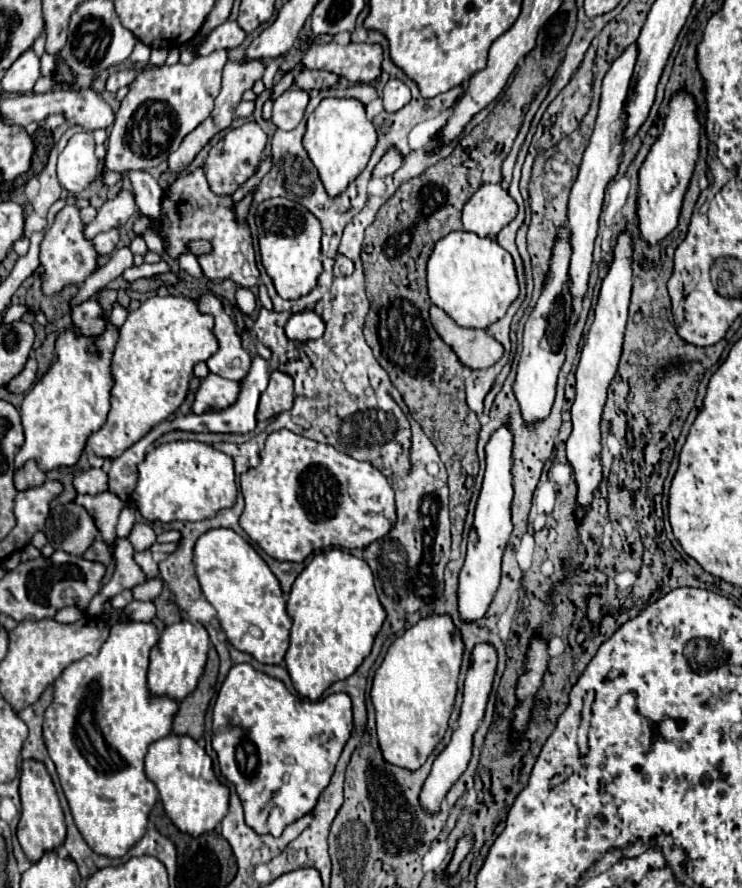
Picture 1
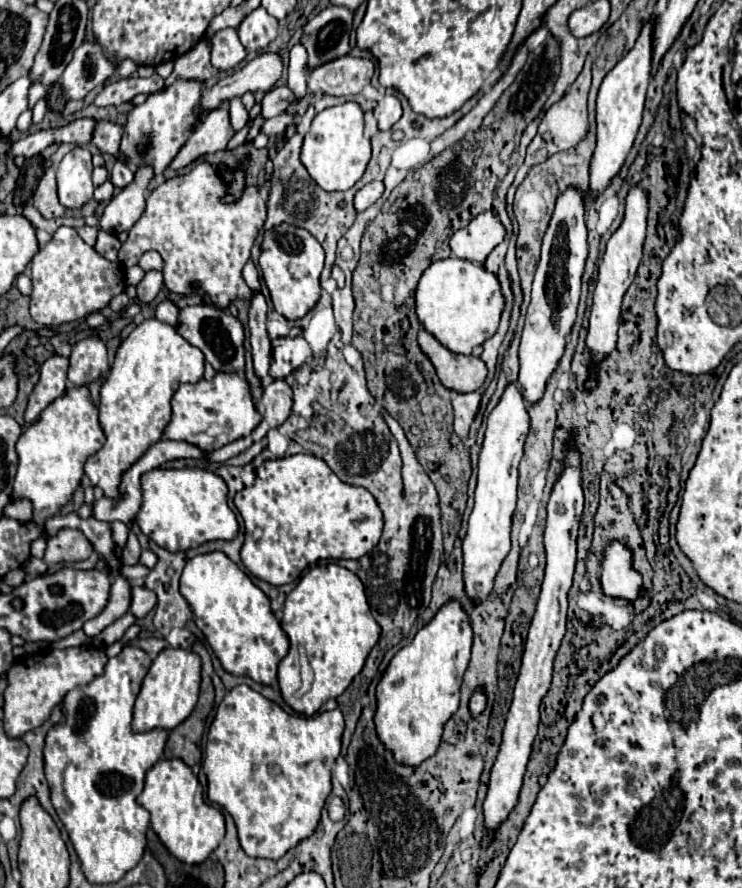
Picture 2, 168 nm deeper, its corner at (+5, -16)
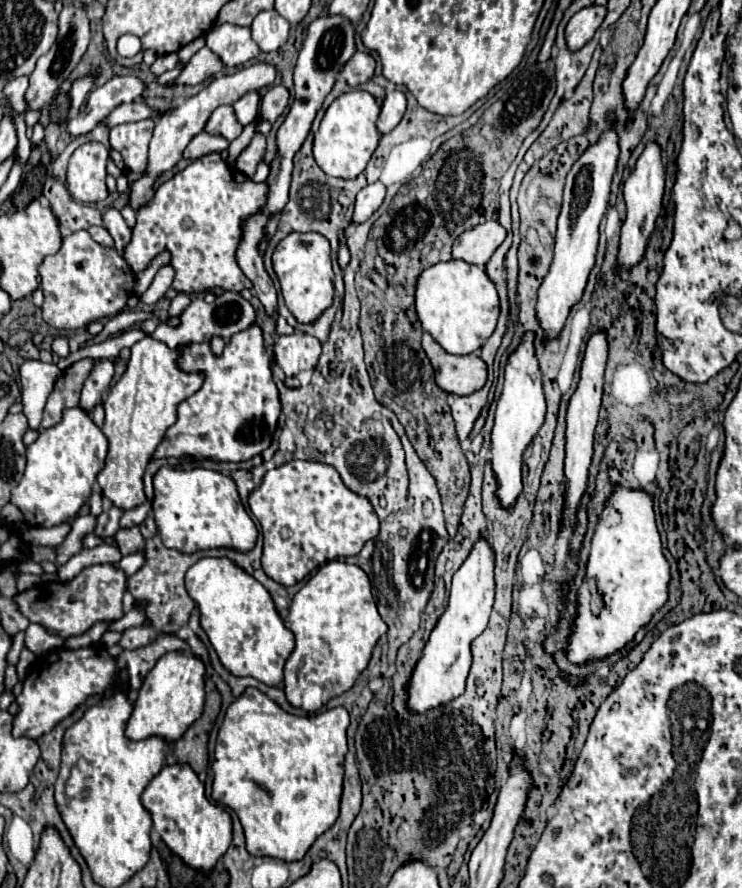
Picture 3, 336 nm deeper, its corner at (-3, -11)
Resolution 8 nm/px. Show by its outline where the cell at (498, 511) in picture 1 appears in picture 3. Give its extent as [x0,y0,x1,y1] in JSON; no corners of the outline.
[492,333,546,509]

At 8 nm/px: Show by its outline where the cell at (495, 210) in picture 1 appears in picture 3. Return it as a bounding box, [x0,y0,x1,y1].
[452,219,506,265]

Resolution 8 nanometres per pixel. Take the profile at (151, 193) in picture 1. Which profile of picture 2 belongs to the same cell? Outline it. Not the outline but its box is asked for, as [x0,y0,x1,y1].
[110,162,134,188]

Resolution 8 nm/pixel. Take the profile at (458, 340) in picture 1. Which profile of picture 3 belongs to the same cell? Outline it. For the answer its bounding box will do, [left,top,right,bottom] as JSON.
[422,333,488,395]

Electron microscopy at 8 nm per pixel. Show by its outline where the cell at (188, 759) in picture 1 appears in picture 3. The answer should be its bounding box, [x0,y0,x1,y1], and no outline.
[142,763,232,869]

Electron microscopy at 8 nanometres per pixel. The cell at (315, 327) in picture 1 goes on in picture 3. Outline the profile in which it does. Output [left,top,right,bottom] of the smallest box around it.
[274,331,320,377]

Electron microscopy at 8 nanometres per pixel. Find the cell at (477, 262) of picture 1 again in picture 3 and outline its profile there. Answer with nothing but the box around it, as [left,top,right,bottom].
[416,259,500,355]

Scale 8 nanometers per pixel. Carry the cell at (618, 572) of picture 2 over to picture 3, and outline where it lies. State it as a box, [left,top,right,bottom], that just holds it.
[566,487,670,663]

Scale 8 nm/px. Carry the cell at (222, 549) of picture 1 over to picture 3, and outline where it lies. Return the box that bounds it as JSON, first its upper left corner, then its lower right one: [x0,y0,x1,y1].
[186,557,294,685]

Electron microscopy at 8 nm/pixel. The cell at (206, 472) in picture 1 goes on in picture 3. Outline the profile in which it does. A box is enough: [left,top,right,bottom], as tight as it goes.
[154,465,258,553]

